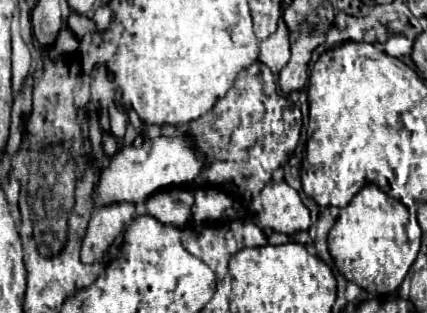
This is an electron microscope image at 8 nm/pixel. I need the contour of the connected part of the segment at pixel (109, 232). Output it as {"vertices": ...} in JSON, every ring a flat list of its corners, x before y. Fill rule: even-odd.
{"vertices":[[104,203,92,213,86,233,80,241,80,257,84,263,98,261,112,241,122,234,126,223,134,218,135,207,132,203]]}

